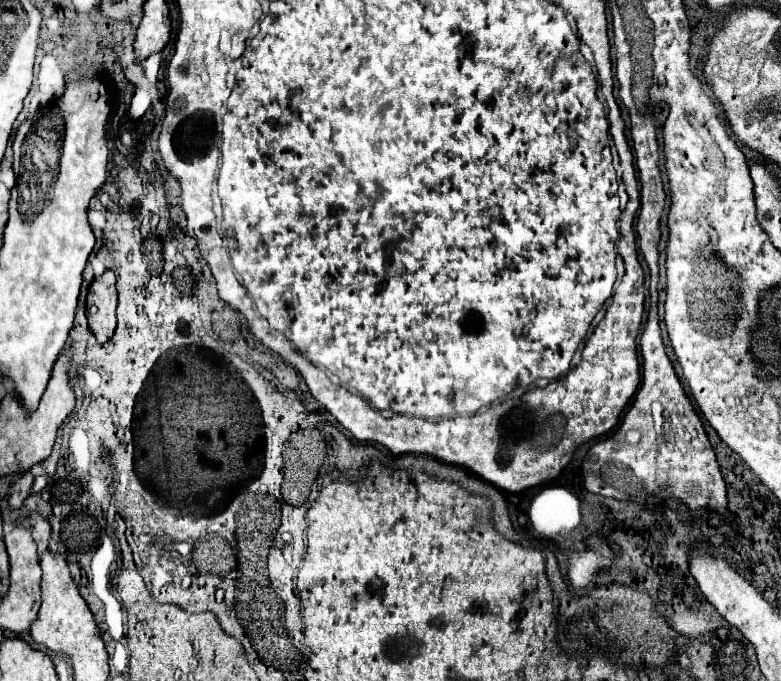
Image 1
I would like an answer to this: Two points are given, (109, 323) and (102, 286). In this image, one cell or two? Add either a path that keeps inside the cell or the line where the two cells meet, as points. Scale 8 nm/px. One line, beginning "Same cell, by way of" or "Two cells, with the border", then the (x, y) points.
Same cell, by way of (106, 322)

